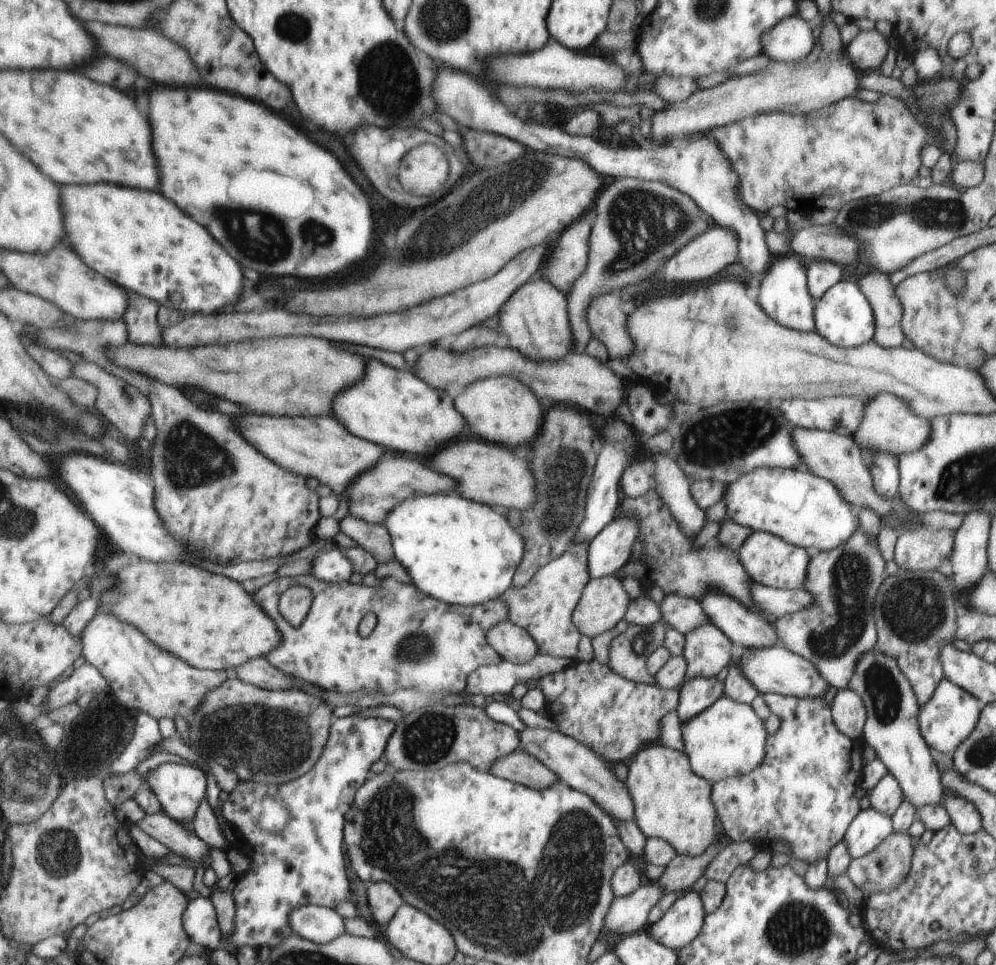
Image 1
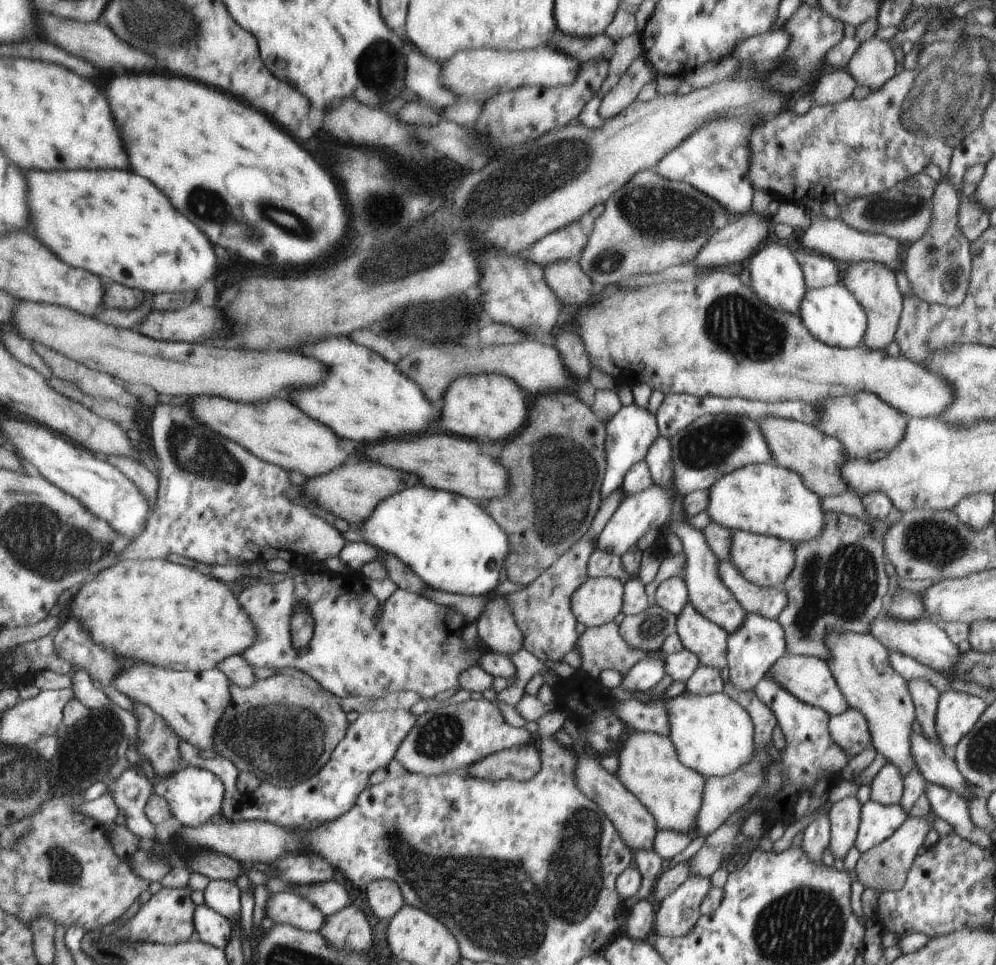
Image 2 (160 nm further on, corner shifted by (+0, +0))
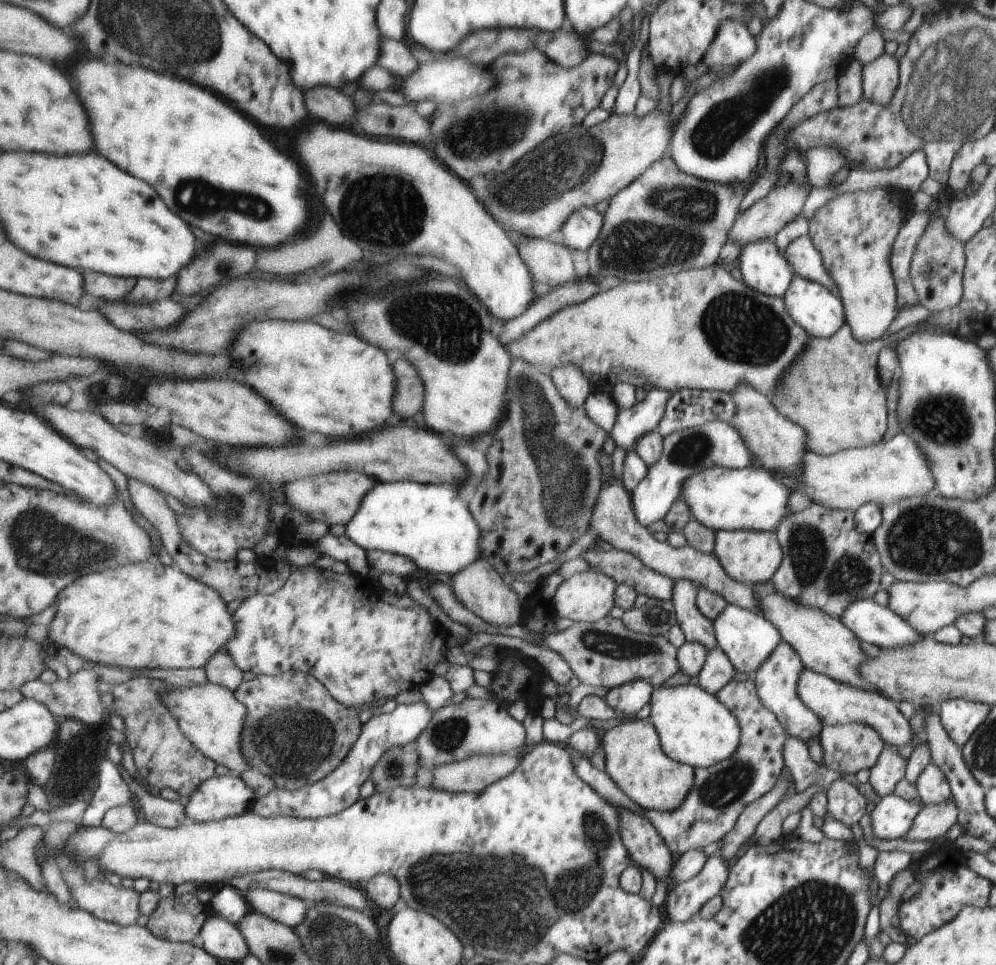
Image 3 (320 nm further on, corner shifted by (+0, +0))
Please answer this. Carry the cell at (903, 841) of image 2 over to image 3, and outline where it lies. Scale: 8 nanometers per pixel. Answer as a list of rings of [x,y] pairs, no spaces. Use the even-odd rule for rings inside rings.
[[[954,800],[925,806],[916,816],[913,827],[904,837],[908,840],[934,840],[944,836],[958,824],[959,808]]]

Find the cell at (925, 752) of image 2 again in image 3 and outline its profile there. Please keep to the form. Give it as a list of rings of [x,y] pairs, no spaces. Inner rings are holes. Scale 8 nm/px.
[[[804,669],[798,684],[798,694],[825,726],[862,723],[873,727],[888,745],[904,746],[912,740],[909,720],[904,718],[894,701],[876,691],[871,691],[856,685],[838,682],[829,675],[818,674],[810,669]]]

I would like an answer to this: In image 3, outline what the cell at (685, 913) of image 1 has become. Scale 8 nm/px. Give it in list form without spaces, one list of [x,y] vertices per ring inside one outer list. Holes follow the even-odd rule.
[[[719,852],[707,858],[700,873],[694,878],[673,884],[666,897],[668,917],[675,922],[684,922],[718,895],[729,877],[728,861]]]

